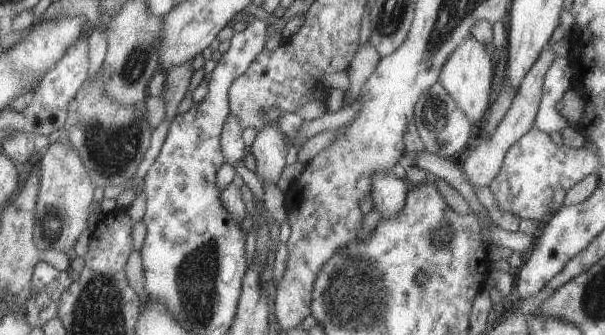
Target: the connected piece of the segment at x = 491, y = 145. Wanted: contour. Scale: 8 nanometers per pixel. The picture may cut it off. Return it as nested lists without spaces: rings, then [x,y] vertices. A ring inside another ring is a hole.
[[[548,46],[539,53],[537,60],[531,65],[531,68],[525,73],[519,86],[517,86],[515,96],[513,96],[507,112],[503,115],[501,122],[499,122],[493,134],[479,137],[476,147],[463,157],[463,174],[467,182],[472,187],[475,187],[475,189],[489,185],[489,182],[497,176],[498,170],[501,170],[503,158],[509,146],[517,142],[518,138],[521,138],[523,134],[533,128],[533,122],[535,122],[535,116],[537,116],[537,110],[541,100],[544,76],[549,66],[553,64],[555,57],[556,54]]]

